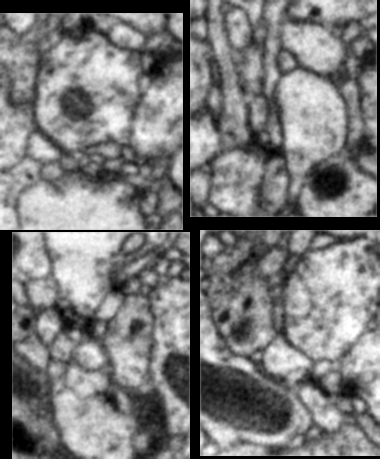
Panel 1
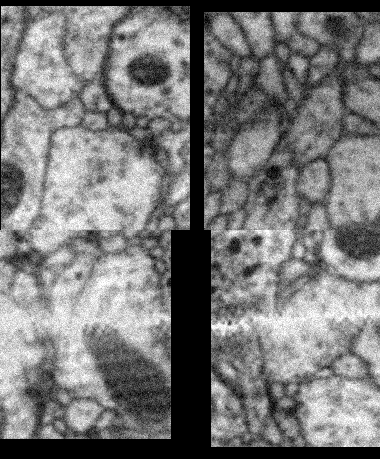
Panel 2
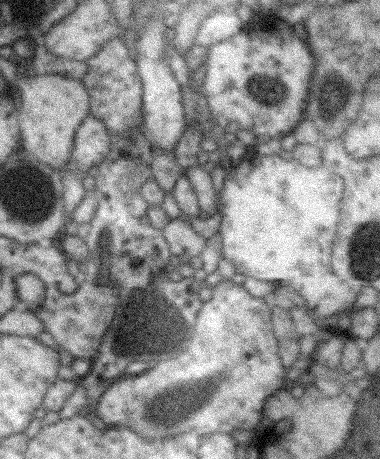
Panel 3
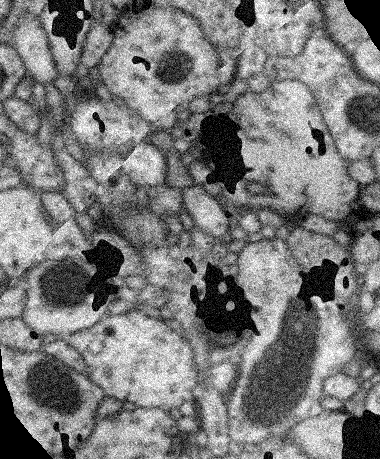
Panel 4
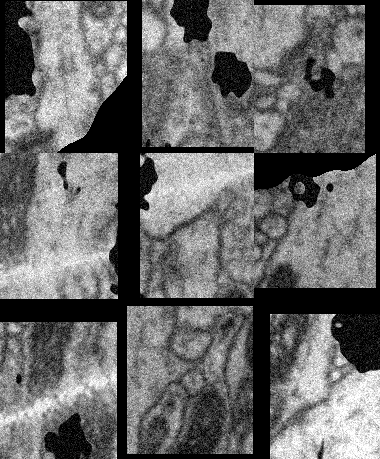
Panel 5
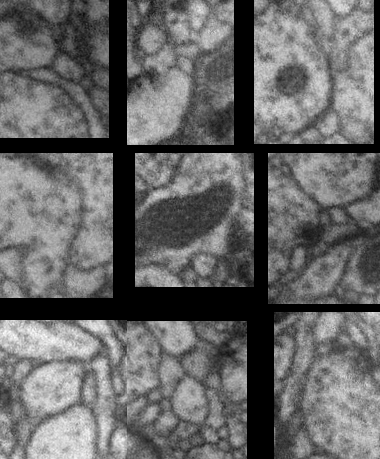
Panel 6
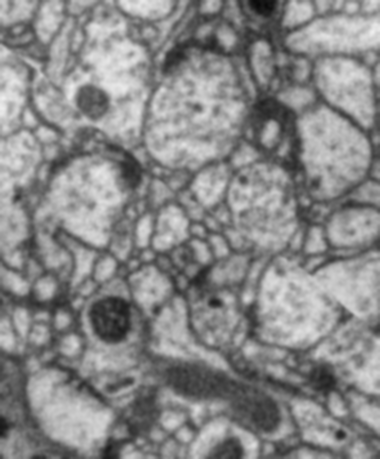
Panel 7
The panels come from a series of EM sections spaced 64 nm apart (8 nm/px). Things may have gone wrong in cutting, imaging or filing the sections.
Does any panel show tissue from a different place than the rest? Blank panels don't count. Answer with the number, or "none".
5

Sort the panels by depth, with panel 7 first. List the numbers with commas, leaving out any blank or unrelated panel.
7, 6, 1, 4, 2, 3

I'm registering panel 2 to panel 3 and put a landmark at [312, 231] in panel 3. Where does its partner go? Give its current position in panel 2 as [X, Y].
[62, 190]

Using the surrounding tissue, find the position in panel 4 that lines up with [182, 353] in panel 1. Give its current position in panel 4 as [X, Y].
[290, 304]

